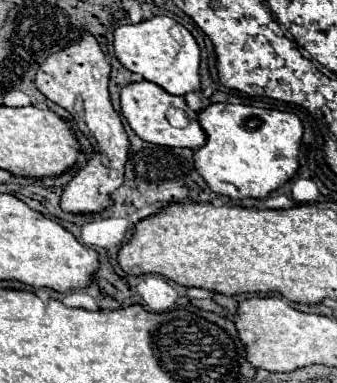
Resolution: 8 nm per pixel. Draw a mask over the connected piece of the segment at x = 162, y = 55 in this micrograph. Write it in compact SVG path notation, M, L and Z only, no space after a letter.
M151 17L135 25L117 27L113 35L113 49L125 69L157 83L171 95L183 97L185 93L199 89L199 47L193 35L171 17Z

